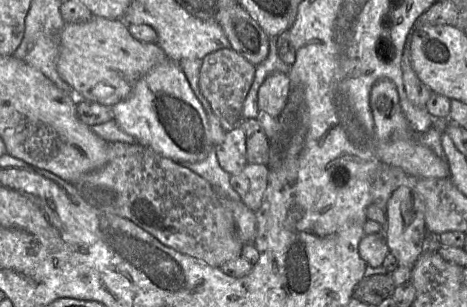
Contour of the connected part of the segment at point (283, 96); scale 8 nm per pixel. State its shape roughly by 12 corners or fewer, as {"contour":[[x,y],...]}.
{"contour":[[274,72],[261,84],[258,108],[278,117],[291,80]]}

